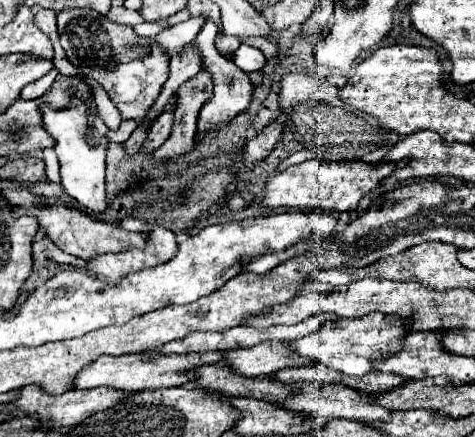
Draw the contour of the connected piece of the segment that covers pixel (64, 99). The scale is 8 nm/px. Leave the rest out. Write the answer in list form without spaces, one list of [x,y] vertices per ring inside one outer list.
[[[63,76],[57,78],[53,82],[53,86],[49,88],[49,92],[45,96],[41,96],[41,100],[47,100],[47,104],[51,104],[51,108],[69,108],[71,106],[71,96],[81,98],[85,104],[93,102],[93,92],[91,86],[87,84],[85,78],[79,76]]]

